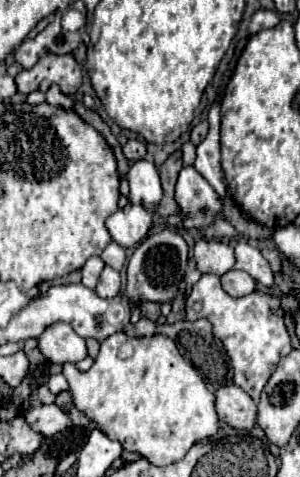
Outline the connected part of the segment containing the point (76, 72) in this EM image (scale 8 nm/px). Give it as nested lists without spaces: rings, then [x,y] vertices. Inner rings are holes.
[[[48,54],[38,62],[38,66],[22,70],[16,76],[16,86],[22,94],[30,94],[34,90],[46,92],[52,84],[60,86],[62,94],[66,96],[74,96],[76,90],[82,86],[80,64],[72,54]]]

